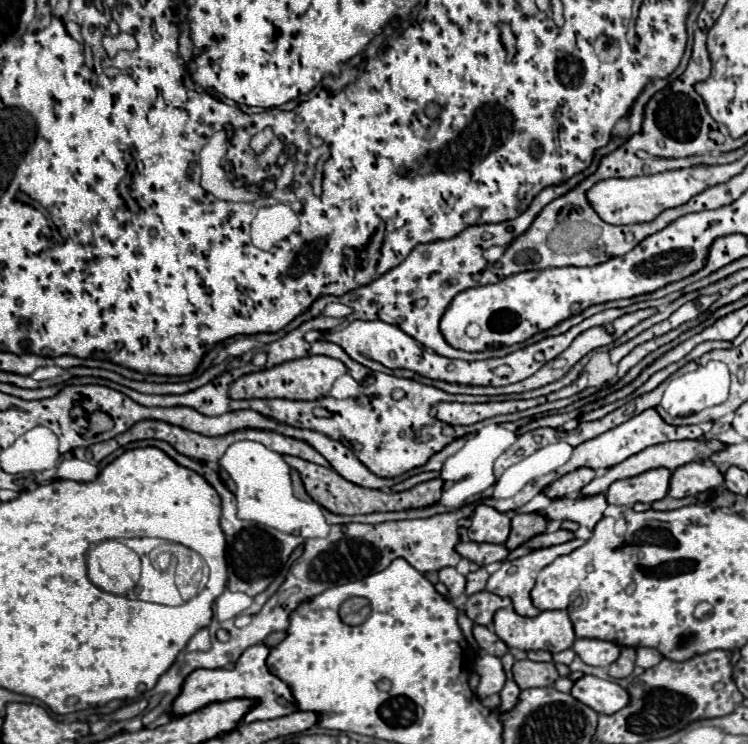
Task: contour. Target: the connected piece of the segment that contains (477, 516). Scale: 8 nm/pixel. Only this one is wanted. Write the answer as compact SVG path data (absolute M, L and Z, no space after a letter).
M480 504L472 514L468 536L472 542L504 544L510 534L510 518L492 506Z

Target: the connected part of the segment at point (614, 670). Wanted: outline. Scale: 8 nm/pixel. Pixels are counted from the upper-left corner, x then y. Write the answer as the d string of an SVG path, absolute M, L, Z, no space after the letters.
M622 648L620 658L608 668L610 678L626 678L626 676L630 676L632 670L634 670L634 658L636 658L634 648Z

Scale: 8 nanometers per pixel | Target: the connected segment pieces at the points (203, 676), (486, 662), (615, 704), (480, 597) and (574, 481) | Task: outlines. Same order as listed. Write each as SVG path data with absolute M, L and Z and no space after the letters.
M256 644L256 646L250 646L236 662L234 670L194 670L184 686L182 686L182 692L180 696L176 698L174 702L174 708L172 712L176 716L182 716L182 714L190 714L206 704L212 704L212 702L224 702L224 700L232 700L232 698L252 698L256 700L258 704L244 716L244 722L256 722L256 720L272 720L272 718L280 718L280 716L288 716L292 712L298 710L298 704L296 704L296 698L292 696L292 690L288 688L286 682L282 682L278 676L272 676L268 666L266 666L266 658L270 654L270 648L266 644Z
M482 654L478 660L476 660L476 666L474 666L474 672L478 674L480 678L480 684L476 688L476 694L478 698L486 698L490 694L496 694L502 690L504 682L506 682L506 674L502 670L502 664L496 656L490 656L490 654Z
M584 676L574 682L572 696L598 714L616 714L628 706L628 692L620 684L596 676Z
M478 592L468 596L466 604L464 604L464 614L474 622L474 624L482 624L482 626L490 626L494 612L500 608L510 608L512 600L510 598L502 598L496 596L492 592Z
M580 468L580 470L574 470L562 478L558 478L556 482L552 482L546 490L546 496L550 500L556 500L556 498L564 498L566 494L570 492L576 492L576 490L582 490L588 482L592 482L598 474L590 468Z

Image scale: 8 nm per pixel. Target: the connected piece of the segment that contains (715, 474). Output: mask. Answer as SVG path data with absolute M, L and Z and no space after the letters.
M688 462L688 466L680 466L674 470L668 496L672 498L696 496L720 484L724 484L724 472L720 472L718 466L704 462Z

